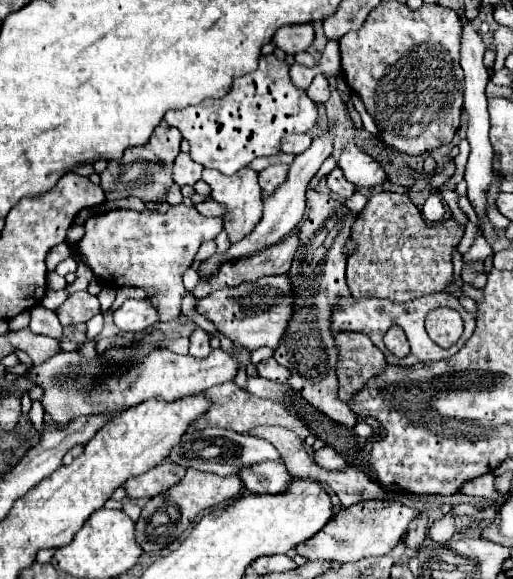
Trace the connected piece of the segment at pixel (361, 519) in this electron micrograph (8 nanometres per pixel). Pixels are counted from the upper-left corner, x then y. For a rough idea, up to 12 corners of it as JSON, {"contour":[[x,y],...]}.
{"contour":[[395,499],[335,513],[297,545],[311,561],[387,555],[421,515]]}

